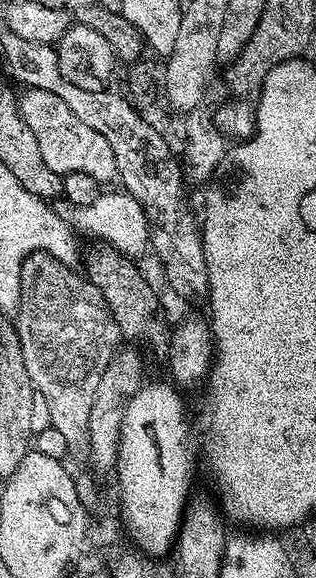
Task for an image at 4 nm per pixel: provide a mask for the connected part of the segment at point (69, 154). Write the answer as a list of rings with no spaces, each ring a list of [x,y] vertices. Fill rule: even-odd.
[[[27,88],[24,93],[18,101],[20,114],[30,131],[33,131],[38,147],[41,148],[42,159],[52,171],[61,175],[81,171],[101,183],[117,178],[117,159],[104,135],[78,119],[70,107],[53,92],[44,88]]]

